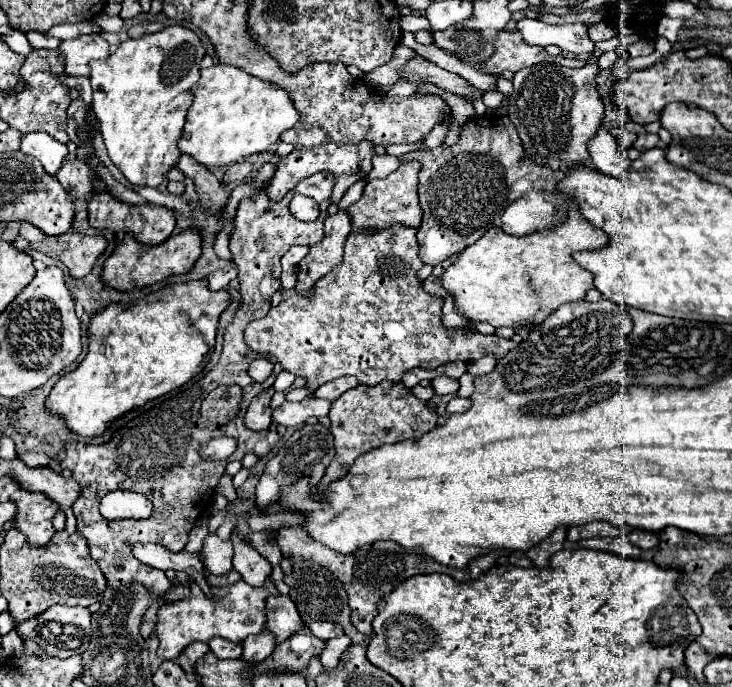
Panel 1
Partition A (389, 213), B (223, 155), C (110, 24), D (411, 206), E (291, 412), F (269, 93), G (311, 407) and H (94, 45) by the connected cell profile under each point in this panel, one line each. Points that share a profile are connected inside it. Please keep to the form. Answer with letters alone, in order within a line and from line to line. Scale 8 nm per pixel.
A D
B F
C
E G
H

